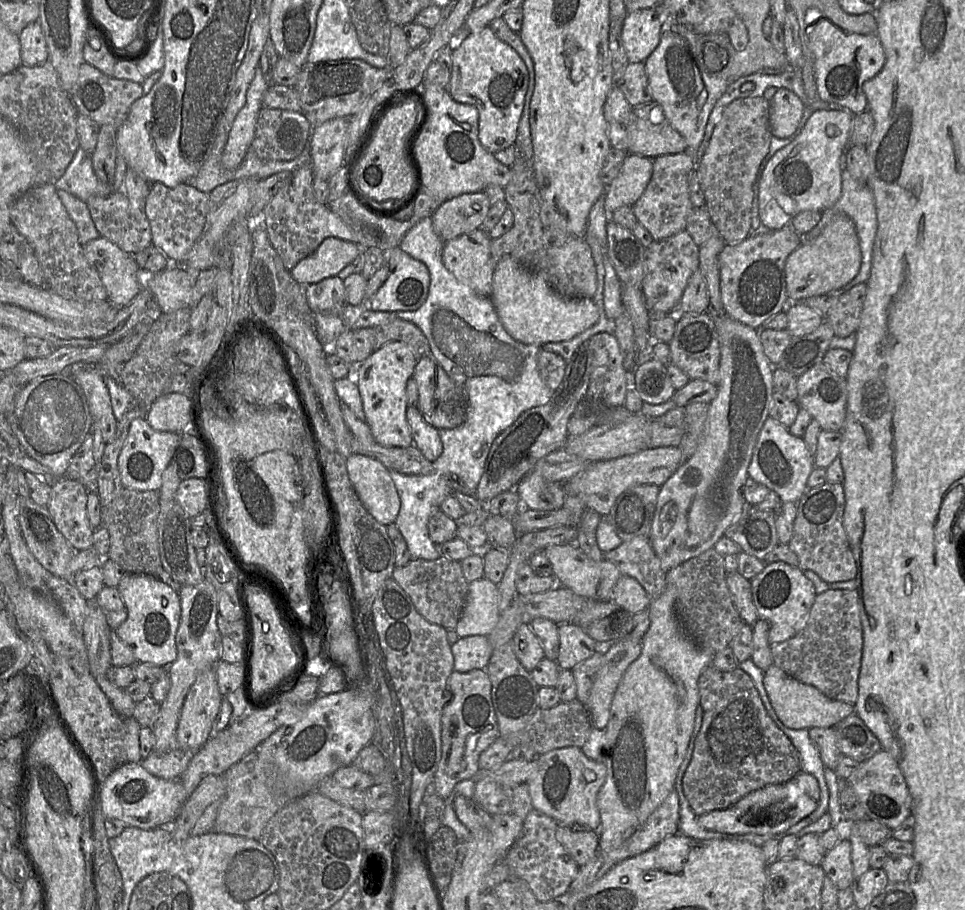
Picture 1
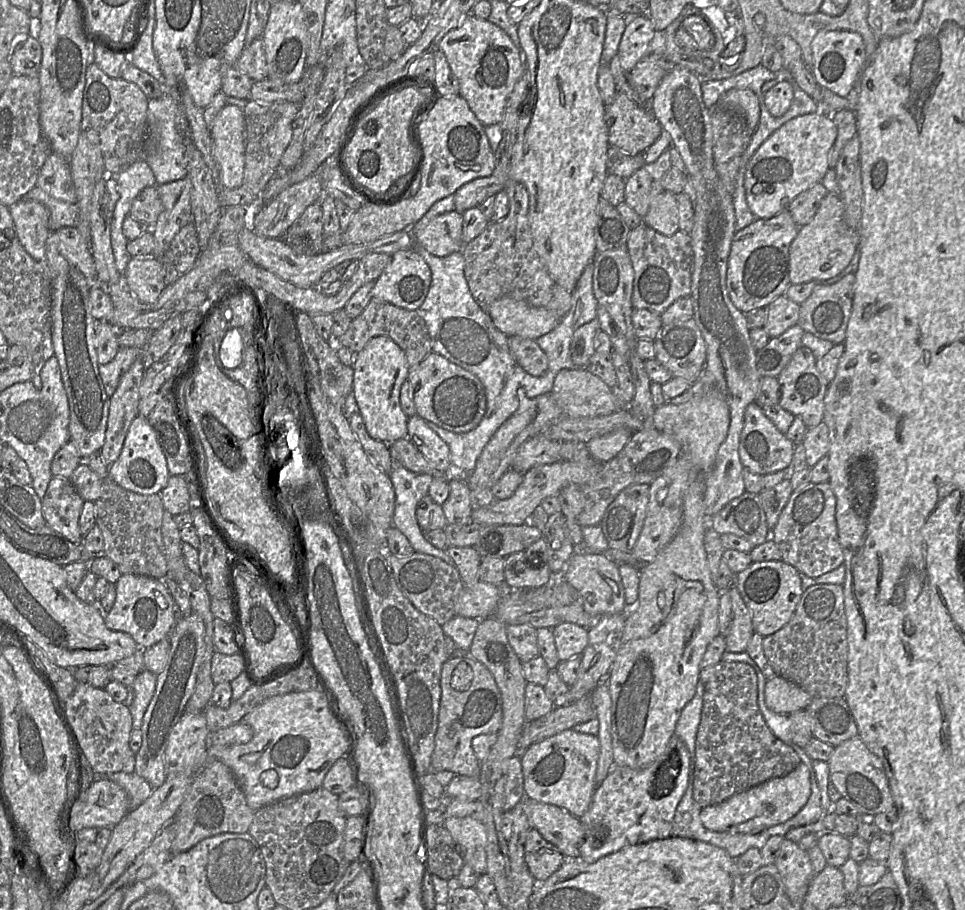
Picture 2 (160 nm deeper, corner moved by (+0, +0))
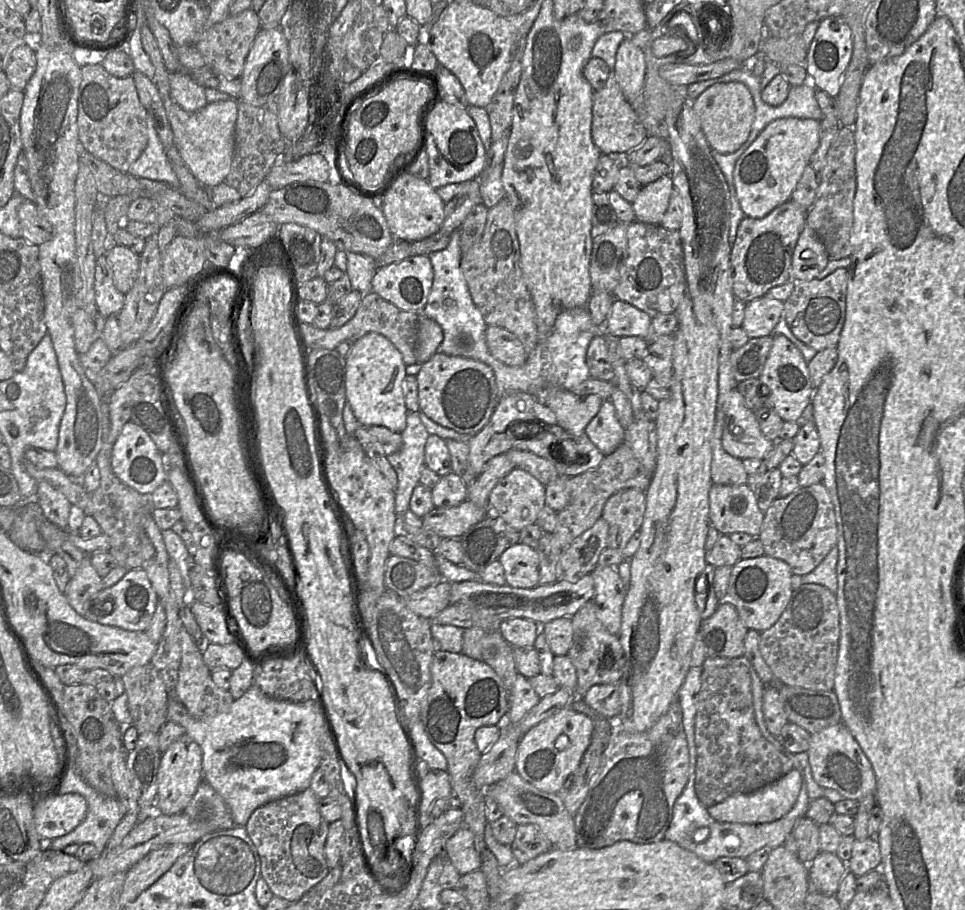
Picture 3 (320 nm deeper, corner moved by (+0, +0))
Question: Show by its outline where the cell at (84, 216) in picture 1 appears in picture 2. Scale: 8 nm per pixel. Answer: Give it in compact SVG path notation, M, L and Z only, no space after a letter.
M34 187L23 197L43 204L49 213L49 228L51 231L62 227L74 227L78 219L78 207L74 203L67 203L55 199L38 187Z

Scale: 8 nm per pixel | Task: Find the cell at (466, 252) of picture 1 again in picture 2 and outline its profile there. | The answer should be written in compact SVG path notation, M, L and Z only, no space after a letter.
M452 210L431 220L421 218L408 231L428 252L444 257L463 250L462 223L462 214Z

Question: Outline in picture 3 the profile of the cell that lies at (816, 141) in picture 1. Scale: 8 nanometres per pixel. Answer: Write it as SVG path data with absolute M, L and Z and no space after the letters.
M781 118L769 123L736 161L733 180L746 216L763 218L791 199L798 181L820 142L820 121Z

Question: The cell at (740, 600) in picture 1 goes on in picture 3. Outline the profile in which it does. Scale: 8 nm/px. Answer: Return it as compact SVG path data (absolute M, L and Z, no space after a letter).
M722 601L715 613L702 621L698 637L705 644L707 657L735 658L744 655L748 630L735 606Z

